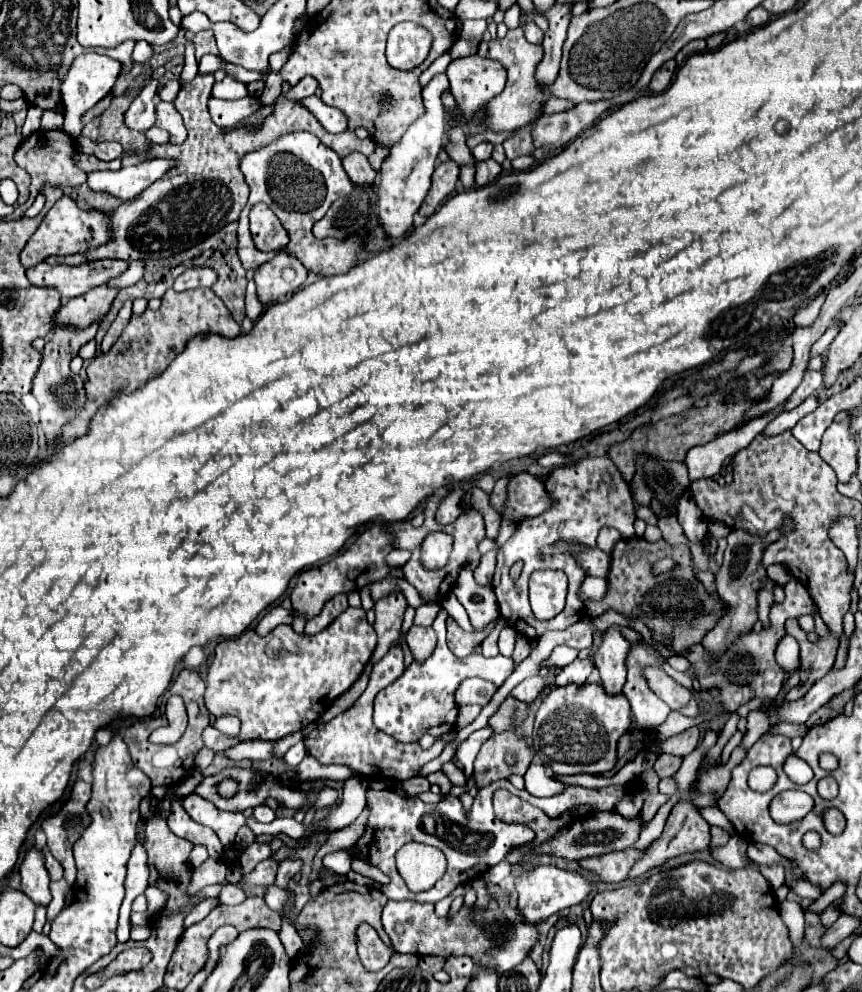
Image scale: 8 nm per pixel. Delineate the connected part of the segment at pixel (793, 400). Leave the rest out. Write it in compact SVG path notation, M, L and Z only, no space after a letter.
M808 370L804 374L802 384L792 392L792 396L784 402L784 410L794 410L798 404L802 404L808 396L812 396L818 388L822 386L822 372L816 370Z

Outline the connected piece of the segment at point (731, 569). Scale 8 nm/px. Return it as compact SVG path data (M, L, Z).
M742 528L740 530L732 530L728 534L728 548L724 550L724 562L722 562L722 566L716 572L716 588L718 588L720 598L726 602L726 612L718 620L716 628L712 628L702 640L702 646L708 648L710 652L714 652L714 654L724 652L726 646L740 632L750 630L754 626L754 622L758 620L758 616L756 616L756 598L758 598L756 592L760 588L764 588L764 584L770 582L770 578L766 574L766 568L762 566L762 554L764 554L766 546L772 544L776 538L778 538L776 530L772 530L766 536L754 536L754 534L744 532Z

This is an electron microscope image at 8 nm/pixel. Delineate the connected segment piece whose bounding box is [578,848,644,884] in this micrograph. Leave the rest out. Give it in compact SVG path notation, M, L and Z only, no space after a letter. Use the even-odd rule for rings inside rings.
M626 848L626 850L618 850L618 852L608 852L604 856L596 856L596 858L582 858L578 864L582 866L582 870L596 874L602 882L618 884L628 876L628 870L640 856L644 856L644 852Z

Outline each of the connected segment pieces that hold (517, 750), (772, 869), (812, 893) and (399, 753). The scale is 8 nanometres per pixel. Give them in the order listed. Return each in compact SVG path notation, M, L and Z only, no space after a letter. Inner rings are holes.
M502 732L494 734L488 742L482 744L476 760L474 760L474 780L478 788L488 786L500 778L510 778L512 774L524 776L528 766L532 764L532 750L528 742L518 736L516 732ZM506 752L514 752L518 762L516 766L506 766L504 756Z
M758 864L756 868L766 876L772 890L776 890L784 884L784 866L782 864L772 864L772 866L760 866Z
M796 882L796 884L792 886L792 890L794 890L800 898L810 898L810 900L820 898L820 894L822 894L822 888L820 888L820 886L816 886L816 884L802 884L802 882Z
M402 638L396 640L396 644L388 650L388 654L374 664L374 670L370 674L368 688L364 694L354 702L350 710L336 716L334 720L320 724L306 740L308 754L314 754L314 758L320 764L344 764L352 772L356 772L360 778L380 778L380 780L408 780L412 776L418 776L422 766L434 758L440 756L448 740L438 738L428 750L424 750L420 744L402 744L396 742L392 736L376 730L372 724L372 704L376 694L392 684L392 680L400 678L404 672L404 652L402 652Z

